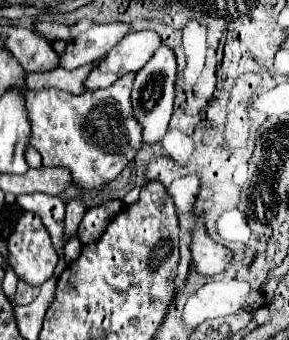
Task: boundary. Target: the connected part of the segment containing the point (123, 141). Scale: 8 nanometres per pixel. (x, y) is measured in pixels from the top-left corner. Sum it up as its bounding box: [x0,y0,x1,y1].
[25,75,141,191]

